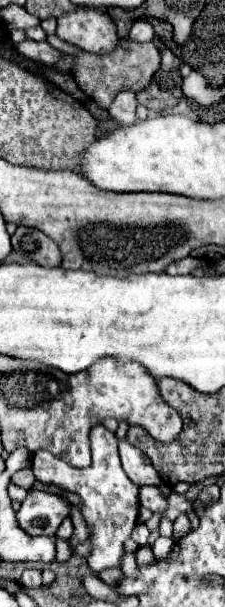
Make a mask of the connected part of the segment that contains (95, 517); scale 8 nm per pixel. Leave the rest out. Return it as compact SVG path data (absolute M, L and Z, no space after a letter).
M96 425L90 433L92 443L92 465L86 469L78 469L68 465L66 461L56 459L52 453L36 451L32 455L32 471L40 483L58 485L66 491L78 493L82 499L82 515L90 529L92 555L88 557L88 565L94 573L100 573L110 567L120 567L124 557L124 543L130 539L130 533L138 519L138 485L134 485L124 473L118 457L118 437L110 433L104 425Z

